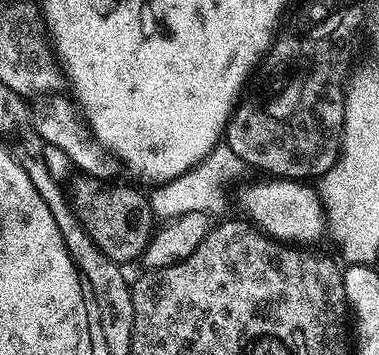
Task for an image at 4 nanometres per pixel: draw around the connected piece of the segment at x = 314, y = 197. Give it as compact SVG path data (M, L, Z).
M256 178L253 184L244 184L236 200L249 216L247 219L265 236L288 246L310 246L326 236L326 213L319 191L311 183L295 178Z

